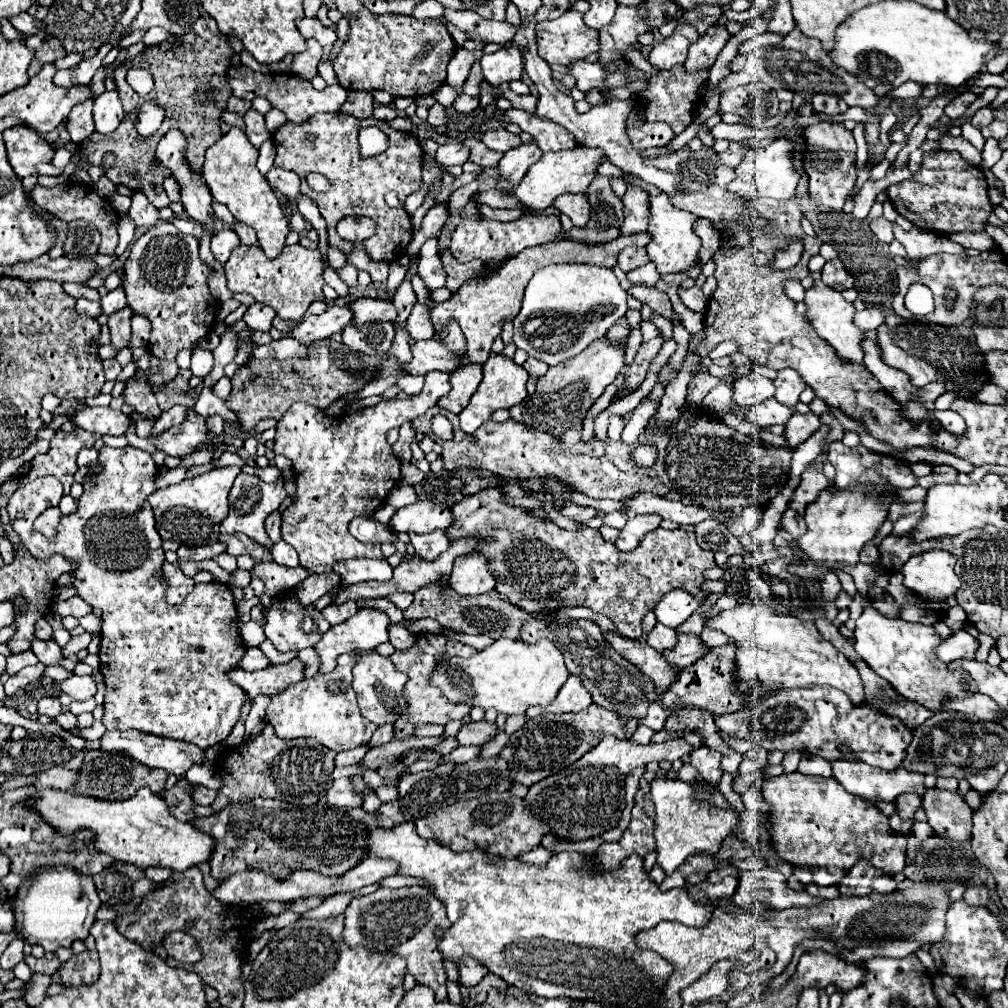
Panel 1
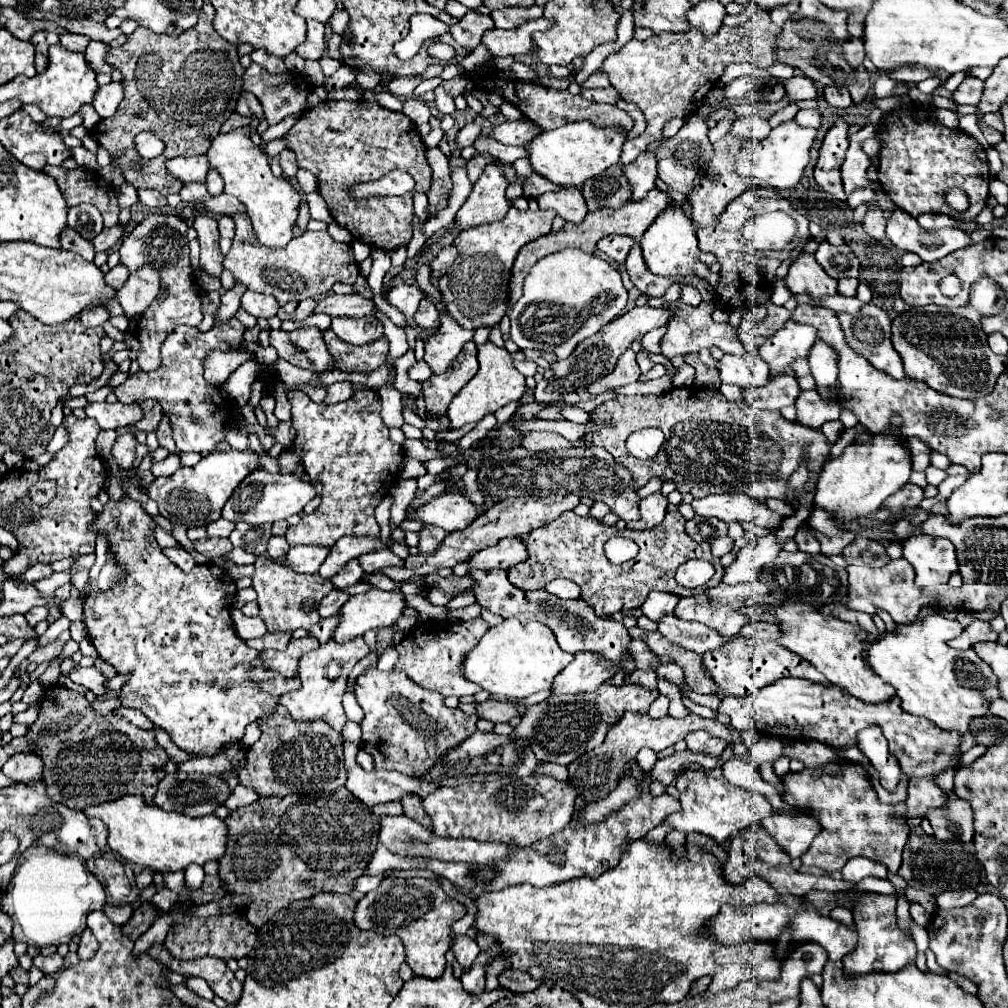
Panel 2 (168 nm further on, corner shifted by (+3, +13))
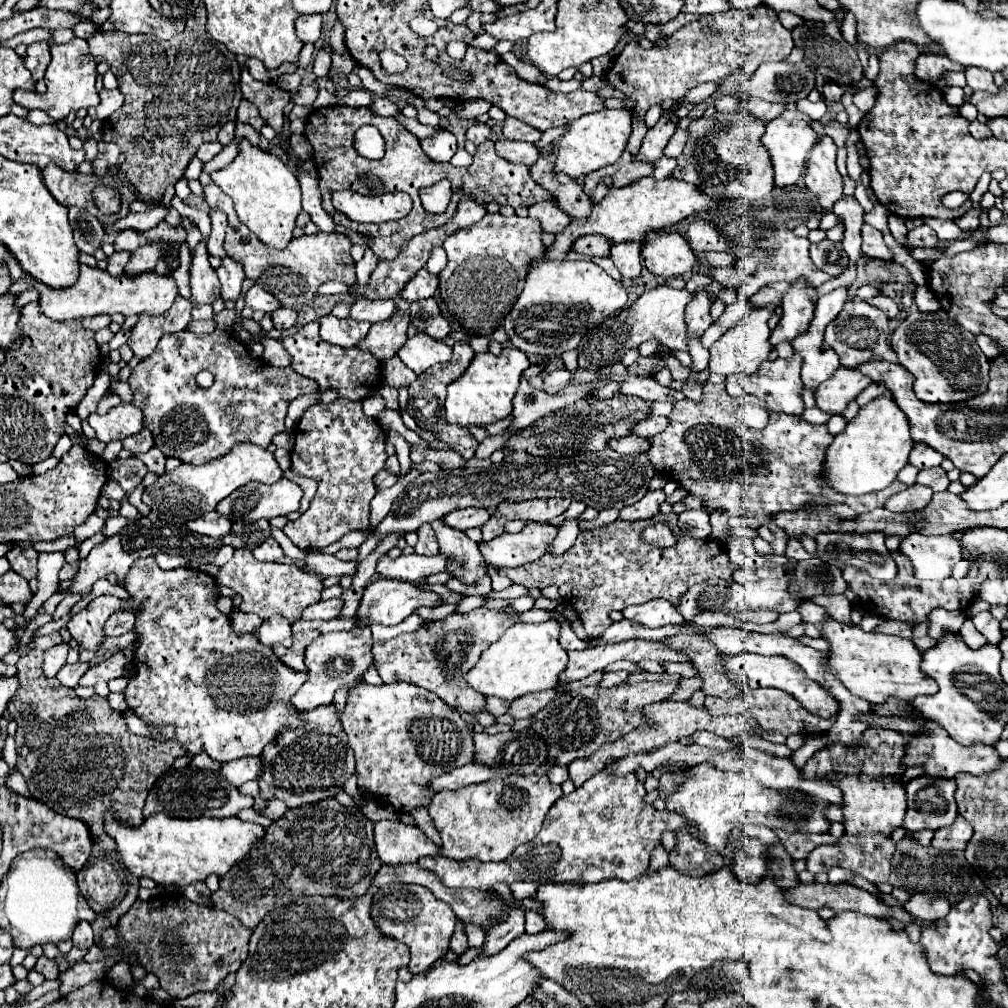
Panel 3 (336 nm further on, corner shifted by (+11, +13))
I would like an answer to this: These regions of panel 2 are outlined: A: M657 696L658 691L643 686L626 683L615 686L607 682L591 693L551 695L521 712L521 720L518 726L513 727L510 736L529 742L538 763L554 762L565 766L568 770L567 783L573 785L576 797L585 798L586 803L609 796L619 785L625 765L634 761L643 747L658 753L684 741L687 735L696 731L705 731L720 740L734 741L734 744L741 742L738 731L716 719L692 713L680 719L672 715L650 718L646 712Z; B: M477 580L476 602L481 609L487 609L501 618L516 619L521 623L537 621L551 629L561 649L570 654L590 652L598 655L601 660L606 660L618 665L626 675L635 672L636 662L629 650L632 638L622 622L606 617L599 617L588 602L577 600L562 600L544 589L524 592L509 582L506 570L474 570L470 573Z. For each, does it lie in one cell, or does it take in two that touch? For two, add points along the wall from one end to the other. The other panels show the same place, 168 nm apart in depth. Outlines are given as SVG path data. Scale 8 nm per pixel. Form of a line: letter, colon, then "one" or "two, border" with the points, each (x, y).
A: two, border (645, 713), (624, 712), (607, 730), (598, 745), (584, 751), (566, 767)
B: one

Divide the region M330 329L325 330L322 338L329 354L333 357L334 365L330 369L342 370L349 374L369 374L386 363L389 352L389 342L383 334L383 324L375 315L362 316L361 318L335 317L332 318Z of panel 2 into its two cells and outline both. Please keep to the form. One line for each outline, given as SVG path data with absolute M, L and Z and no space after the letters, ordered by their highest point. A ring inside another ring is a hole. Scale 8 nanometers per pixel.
M375 315L361 318L335 317L332 318L330 329L342 342L356 346L365 346L384 336L383 324Z
M325 330L322 338L334 360L330 371L336 369L349 374L352 372L369 374L377 370L378 367L386 363L389 352L389 342L385 337L382 336L379 340L365 346L356 346L342 342L333 333L333 330Z

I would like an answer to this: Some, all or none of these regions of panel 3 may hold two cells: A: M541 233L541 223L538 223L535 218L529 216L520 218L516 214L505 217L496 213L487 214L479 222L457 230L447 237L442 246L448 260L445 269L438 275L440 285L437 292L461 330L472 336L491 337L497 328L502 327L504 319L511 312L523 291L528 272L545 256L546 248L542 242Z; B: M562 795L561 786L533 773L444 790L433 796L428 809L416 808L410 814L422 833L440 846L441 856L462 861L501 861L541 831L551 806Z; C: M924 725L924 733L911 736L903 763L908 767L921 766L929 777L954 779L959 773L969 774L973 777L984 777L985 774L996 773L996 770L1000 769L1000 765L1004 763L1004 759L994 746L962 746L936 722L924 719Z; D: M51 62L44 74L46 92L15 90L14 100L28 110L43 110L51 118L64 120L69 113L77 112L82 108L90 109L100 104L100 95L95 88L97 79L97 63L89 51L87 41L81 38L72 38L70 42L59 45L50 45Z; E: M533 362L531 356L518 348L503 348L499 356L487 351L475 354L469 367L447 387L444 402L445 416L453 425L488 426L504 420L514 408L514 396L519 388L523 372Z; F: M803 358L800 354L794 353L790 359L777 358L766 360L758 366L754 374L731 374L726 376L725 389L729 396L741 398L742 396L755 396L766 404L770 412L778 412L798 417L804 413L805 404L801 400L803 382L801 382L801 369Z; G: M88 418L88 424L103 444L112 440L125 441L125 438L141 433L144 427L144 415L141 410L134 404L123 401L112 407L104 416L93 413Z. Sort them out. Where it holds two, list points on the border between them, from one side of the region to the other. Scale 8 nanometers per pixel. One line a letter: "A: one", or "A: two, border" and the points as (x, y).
A: one
B: two, border (428, 809), (427, 811), (440, 837), (441, 845)
C: one
D: one
E: one
F: one
G: one

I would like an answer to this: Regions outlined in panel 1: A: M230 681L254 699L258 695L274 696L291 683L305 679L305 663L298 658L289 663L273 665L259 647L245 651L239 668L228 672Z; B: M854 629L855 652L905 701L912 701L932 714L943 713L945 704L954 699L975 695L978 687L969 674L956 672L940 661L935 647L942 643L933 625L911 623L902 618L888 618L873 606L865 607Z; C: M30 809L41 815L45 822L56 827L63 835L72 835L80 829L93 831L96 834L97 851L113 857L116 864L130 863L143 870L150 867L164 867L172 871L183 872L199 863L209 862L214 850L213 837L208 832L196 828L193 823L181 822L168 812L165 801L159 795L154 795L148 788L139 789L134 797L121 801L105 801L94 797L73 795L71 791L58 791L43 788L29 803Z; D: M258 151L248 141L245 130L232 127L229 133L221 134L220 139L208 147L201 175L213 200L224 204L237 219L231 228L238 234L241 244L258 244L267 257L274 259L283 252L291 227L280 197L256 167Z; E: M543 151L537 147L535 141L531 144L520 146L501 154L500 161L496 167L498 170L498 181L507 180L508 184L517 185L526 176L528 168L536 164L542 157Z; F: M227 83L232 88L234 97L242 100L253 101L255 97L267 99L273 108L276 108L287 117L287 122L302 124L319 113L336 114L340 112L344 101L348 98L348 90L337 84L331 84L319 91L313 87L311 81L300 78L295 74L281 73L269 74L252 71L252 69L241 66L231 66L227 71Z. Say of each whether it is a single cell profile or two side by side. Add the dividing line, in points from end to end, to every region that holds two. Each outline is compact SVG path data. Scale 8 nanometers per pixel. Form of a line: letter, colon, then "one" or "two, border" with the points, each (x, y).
A: two, border (271, 664), (256, 670), (239, 668)
B: one
C: one
D: two, border (236, 220), (244, 222), (253, 229), (256, 234), (257, 243)
E: one
F: one

